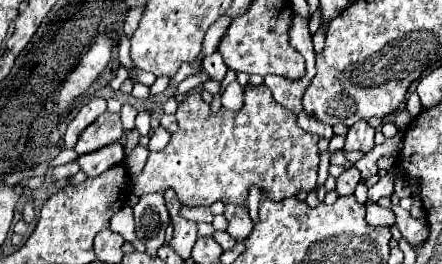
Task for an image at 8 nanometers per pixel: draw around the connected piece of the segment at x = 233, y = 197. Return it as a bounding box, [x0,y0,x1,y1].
[133,86,319,206]

